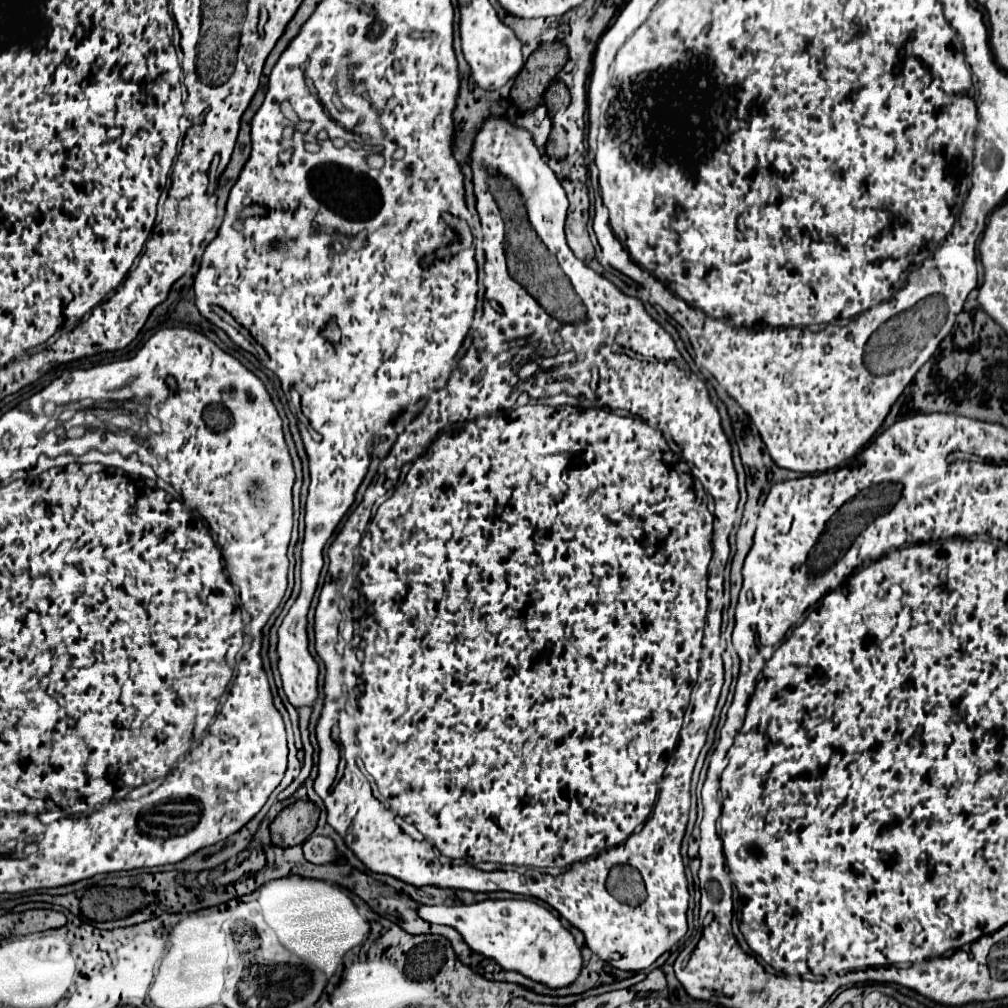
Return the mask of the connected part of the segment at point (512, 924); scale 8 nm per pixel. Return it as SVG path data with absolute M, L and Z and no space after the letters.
M486 899L472 905L440 905L418 909L418 915L428 923L454 927L472 951L492 957L502 969L518 971L532 981L546 983L552 989L570 985L582 967L582 955L574 937L562 927L546 907L528 899Z

